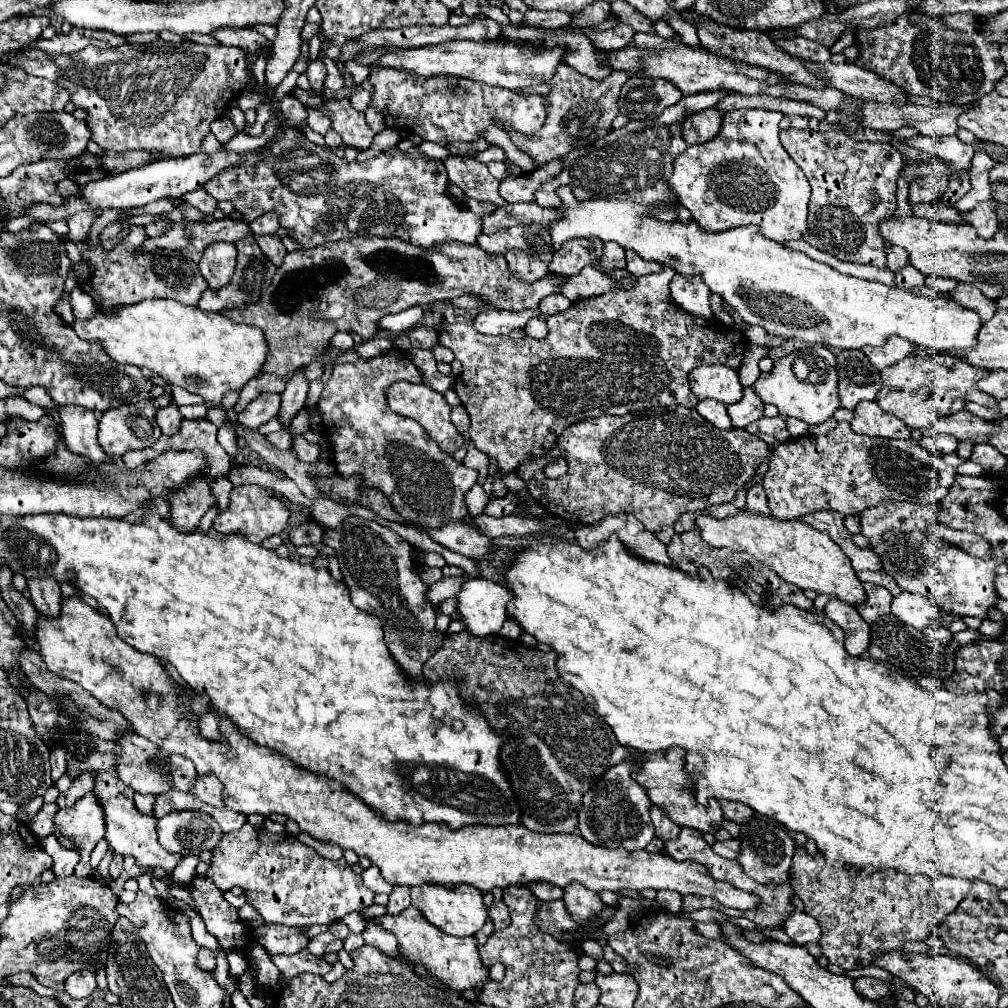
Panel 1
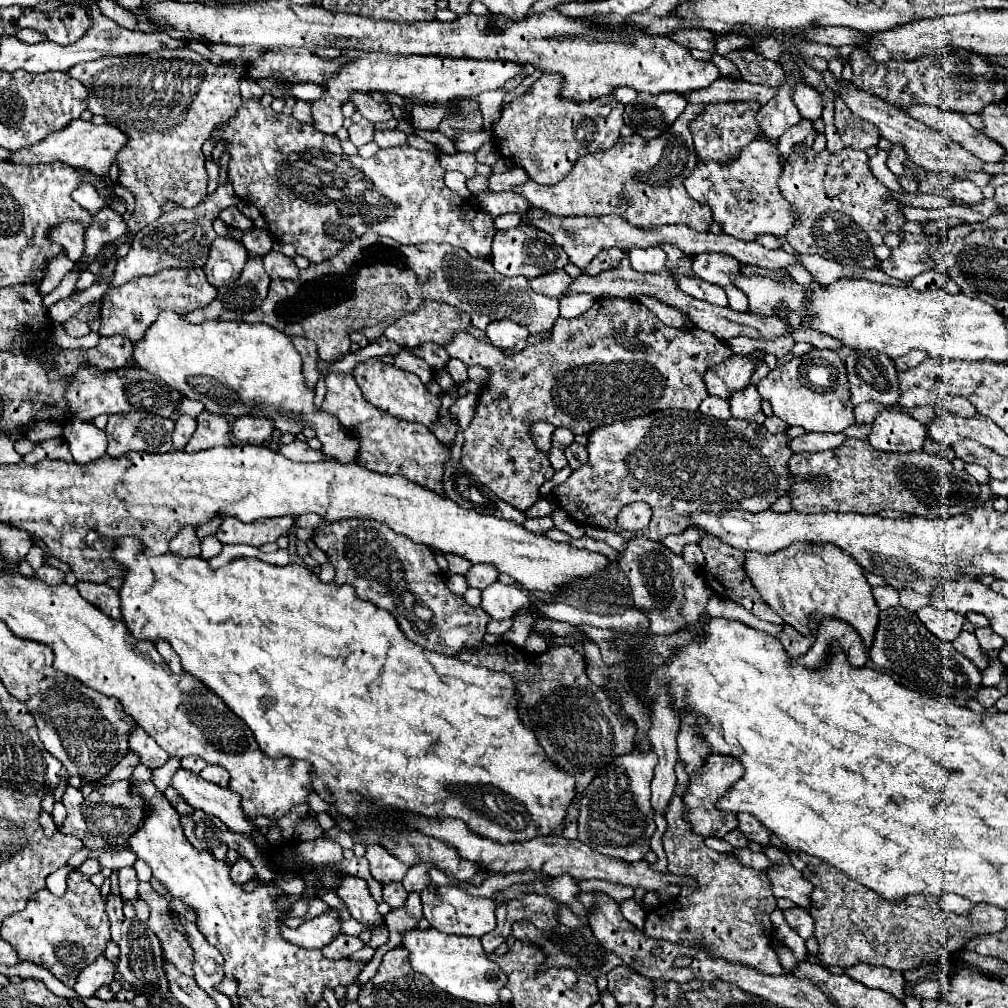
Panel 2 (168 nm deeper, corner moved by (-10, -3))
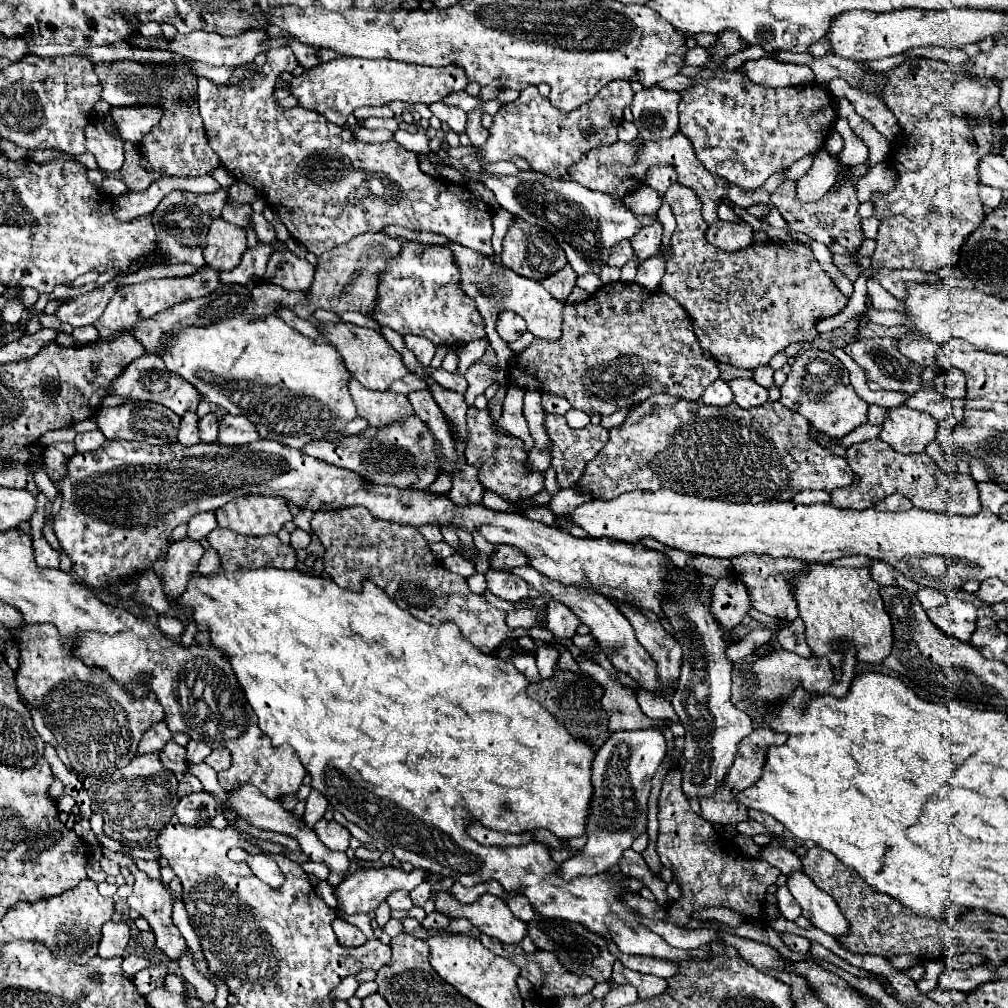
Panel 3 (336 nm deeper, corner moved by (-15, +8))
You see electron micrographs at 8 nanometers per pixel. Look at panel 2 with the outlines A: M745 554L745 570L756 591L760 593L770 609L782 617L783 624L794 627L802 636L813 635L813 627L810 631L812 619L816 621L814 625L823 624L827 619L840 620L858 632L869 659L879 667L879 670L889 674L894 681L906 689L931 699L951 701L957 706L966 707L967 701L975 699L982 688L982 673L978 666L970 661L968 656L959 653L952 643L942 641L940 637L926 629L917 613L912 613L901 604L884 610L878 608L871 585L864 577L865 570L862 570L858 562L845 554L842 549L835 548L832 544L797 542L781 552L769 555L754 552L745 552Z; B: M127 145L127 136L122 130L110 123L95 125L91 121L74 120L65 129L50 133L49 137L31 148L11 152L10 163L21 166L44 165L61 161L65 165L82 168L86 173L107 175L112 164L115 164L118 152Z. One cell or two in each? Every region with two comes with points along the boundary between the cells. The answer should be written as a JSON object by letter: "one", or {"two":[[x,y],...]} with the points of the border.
{"A":{"two":[[881,610],[878,613],[878,623],[868,652]]},"B":"one"}

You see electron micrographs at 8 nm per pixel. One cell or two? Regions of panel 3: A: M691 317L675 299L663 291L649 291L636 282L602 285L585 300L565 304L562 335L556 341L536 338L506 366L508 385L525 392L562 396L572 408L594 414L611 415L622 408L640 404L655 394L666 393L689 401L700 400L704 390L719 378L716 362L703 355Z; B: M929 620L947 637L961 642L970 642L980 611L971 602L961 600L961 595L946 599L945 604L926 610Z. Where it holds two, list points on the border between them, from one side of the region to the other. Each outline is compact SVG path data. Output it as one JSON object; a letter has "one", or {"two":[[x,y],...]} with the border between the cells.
{"A":"one","B":"one"}

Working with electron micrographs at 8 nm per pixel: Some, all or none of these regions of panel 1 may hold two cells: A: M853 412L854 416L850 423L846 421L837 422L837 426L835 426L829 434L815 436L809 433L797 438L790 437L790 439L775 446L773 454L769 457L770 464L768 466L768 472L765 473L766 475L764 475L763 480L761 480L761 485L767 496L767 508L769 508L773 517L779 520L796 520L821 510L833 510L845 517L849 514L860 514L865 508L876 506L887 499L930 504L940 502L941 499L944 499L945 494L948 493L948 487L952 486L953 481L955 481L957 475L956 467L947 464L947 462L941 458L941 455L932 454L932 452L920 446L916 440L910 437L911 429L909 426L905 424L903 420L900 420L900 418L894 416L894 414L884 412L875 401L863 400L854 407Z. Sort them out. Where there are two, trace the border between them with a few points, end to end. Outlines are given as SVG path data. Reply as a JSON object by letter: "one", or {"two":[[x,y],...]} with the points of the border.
{"A":{"two":[[850,423],[849,425],[857,433],[889,438],[910,438]]}}

